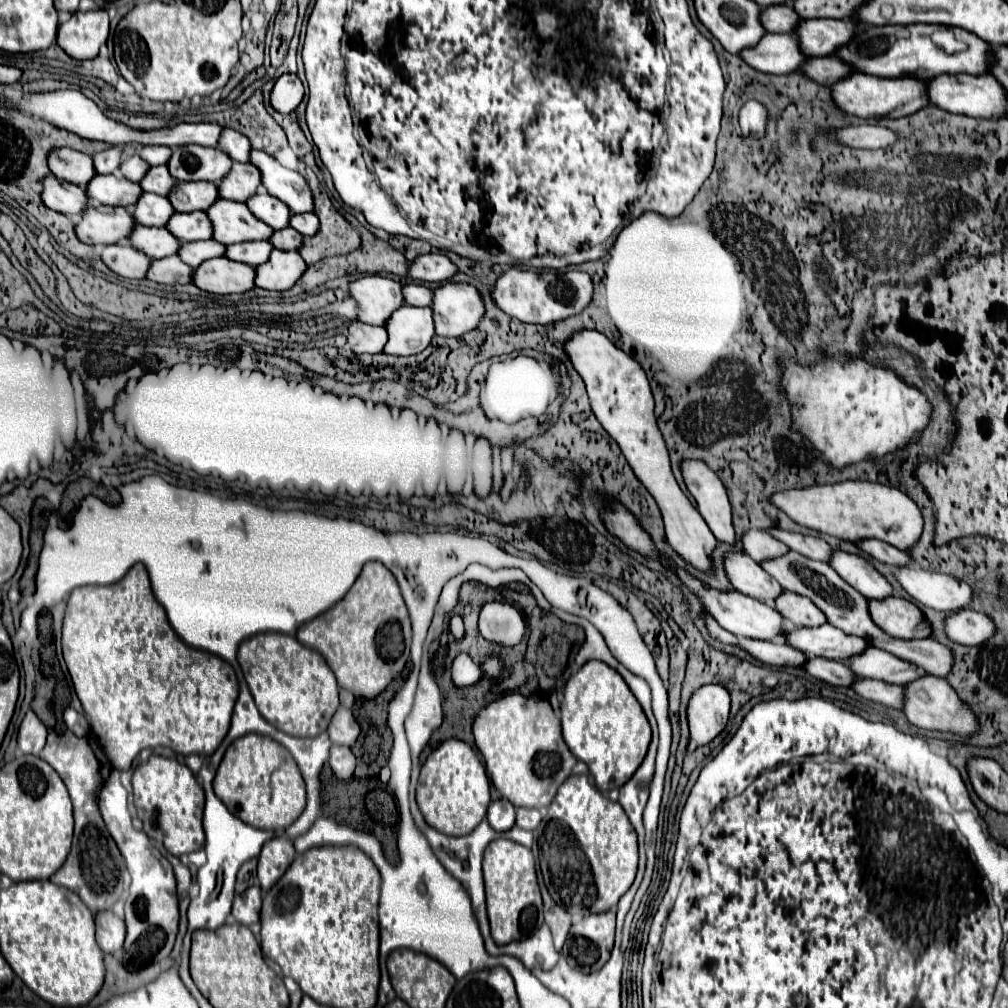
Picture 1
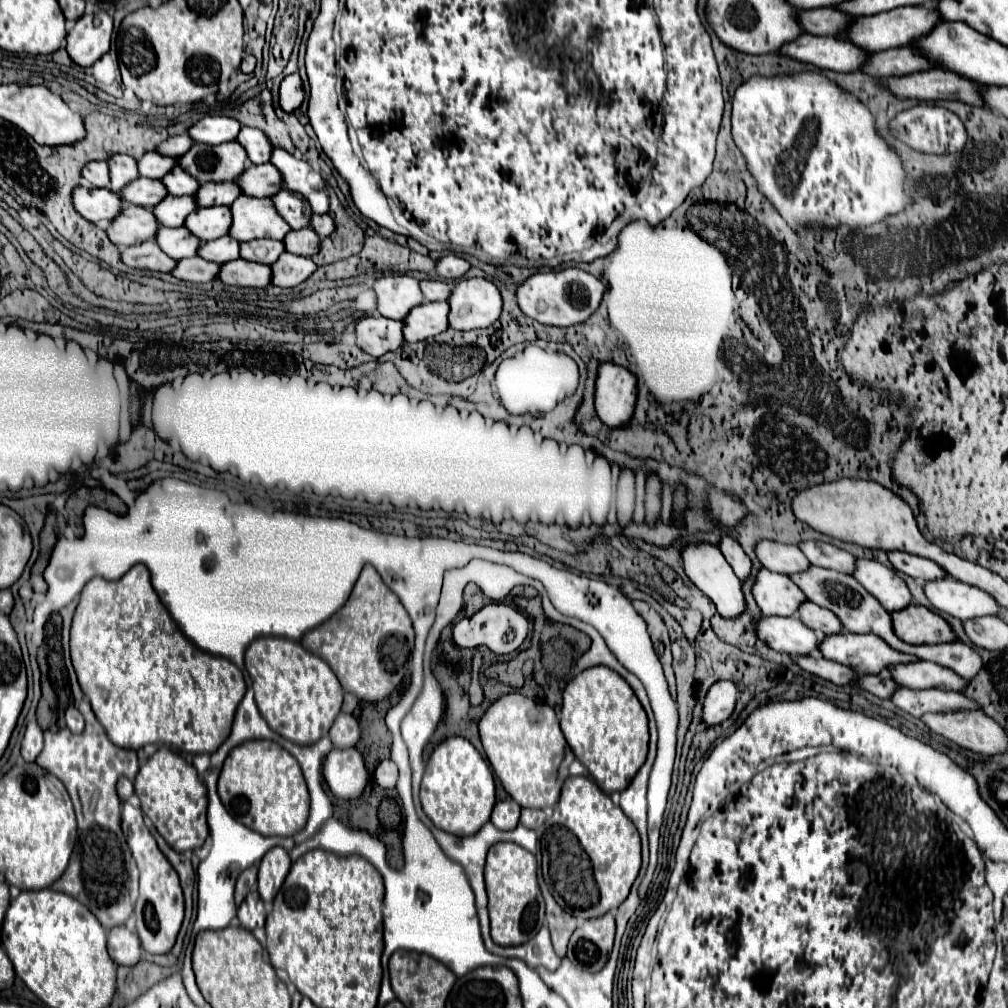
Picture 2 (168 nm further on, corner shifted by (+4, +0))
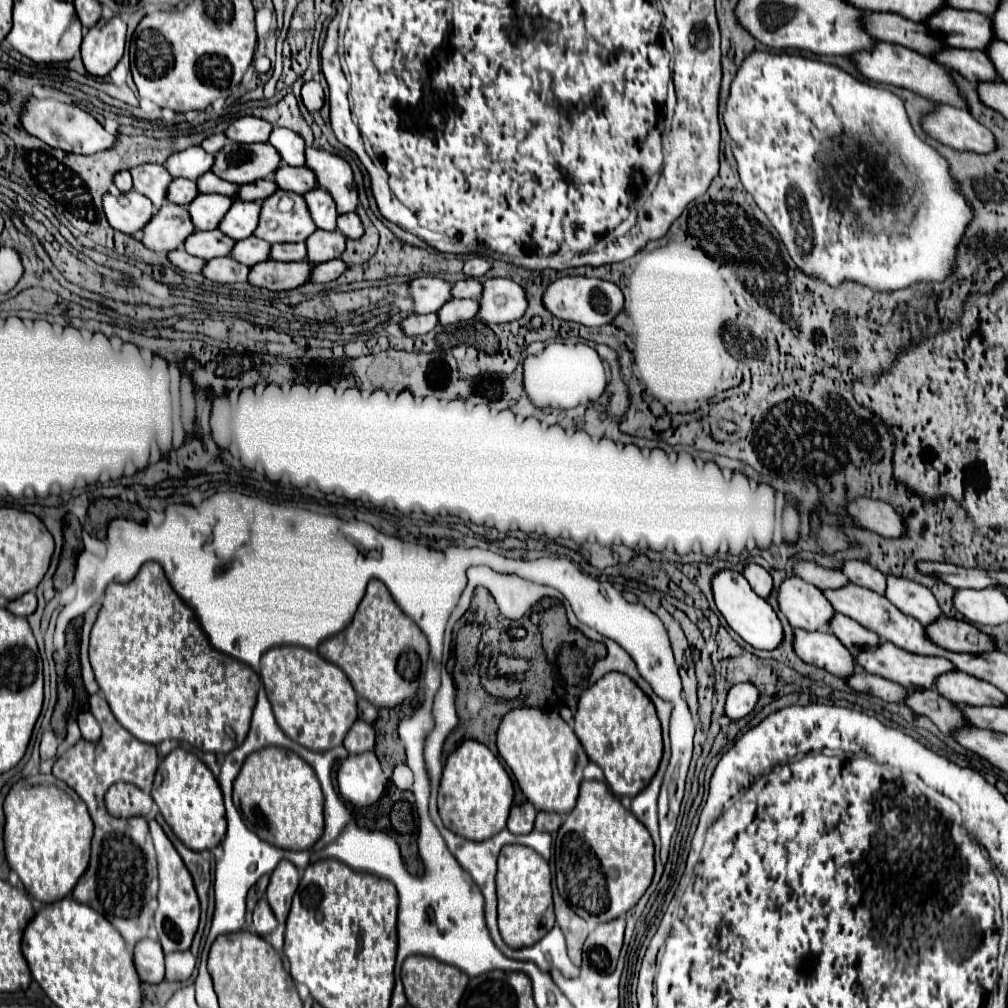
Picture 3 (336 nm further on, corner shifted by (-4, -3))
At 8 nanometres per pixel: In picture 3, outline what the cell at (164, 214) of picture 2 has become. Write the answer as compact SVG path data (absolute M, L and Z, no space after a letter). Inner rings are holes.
M199 194L191 204L187 204L187 212L197 230L215 230L231 204L233 200L227 196Z

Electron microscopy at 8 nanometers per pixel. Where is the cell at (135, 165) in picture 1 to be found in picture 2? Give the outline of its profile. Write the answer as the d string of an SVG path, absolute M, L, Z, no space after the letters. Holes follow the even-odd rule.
M149 151L139 159L139 173L141 173L141 177L161 179L177 165L179 165L179 157L163 155L159 151Z

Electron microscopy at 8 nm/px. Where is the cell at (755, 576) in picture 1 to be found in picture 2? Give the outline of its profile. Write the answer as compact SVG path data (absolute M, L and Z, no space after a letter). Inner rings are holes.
M761 569L757 575L757 583L753 587L753 597L761 607L763 615L777 615L777 617L793 617L801 603L807 597L801 589L781 573L773 573L769 569Z

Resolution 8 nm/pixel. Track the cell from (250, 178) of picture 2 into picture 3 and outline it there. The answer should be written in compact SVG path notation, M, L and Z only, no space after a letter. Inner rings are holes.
M279 166L273 174L273 180L275 180L279 190L297 192L297 194L305 194L307 190L311 190L315 186L315 176L305 166L301 166L301 168Z

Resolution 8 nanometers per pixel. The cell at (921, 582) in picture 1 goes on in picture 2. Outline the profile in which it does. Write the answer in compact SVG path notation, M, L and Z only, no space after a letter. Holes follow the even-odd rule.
M955 577L927 581L925 595L935 609L951 613L961 621L983 615L999 615L999 605L989 593L967 583L961 583Z

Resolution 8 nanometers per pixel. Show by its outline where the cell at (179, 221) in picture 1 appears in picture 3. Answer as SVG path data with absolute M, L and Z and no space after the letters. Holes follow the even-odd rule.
M233 202L229 212L219 222L219 230L233 240L243 240L253 234L259 220L259 202Z

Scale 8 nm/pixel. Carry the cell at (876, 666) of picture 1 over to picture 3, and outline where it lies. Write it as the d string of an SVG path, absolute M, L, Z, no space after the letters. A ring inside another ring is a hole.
M959 670L945 672L935 682L935 690L943 694L943 698L955 702L955 704L971 704L971 706L1005 706L1007 696L991 686L989 682L983 682L975 676L963 674Z

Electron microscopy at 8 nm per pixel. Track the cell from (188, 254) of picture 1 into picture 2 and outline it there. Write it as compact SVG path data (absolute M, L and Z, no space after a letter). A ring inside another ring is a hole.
M231 235L219 237L215 241L207 241L199 247L199 257L215 263L229 263L239 259L239 241L233 239Z

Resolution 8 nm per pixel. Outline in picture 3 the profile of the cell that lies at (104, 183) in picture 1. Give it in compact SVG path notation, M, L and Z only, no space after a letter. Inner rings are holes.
M175 178L171 180L171 184L167 186L167 200L179 206L189 204L193 198L197 196L197 186L191 180L185 178Z

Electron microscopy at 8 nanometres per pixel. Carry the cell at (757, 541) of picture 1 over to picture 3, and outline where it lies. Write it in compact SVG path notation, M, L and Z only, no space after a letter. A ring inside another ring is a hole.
M797 560L793 564L793 572L795 576L799 576L801 580L825 590L825 588L841 588L845 586L849 580L843 576L843 572L833 570L833 568L825 568L817 562L809 562L809 560Z

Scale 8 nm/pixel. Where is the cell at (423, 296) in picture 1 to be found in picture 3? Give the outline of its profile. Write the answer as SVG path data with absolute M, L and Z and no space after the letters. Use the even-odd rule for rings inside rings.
M469 278L469 280L455 282L451 288L453 288L453 290L451 290L451 296L453 296L453 298L471 298L471 300L477 300L483 286L481 286L479 280Z

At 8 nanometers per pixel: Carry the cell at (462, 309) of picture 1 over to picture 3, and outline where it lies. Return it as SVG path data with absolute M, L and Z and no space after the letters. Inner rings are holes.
M491 278L483 282L477 316L491 324L519 320L527 308L525 292L507 278Z

